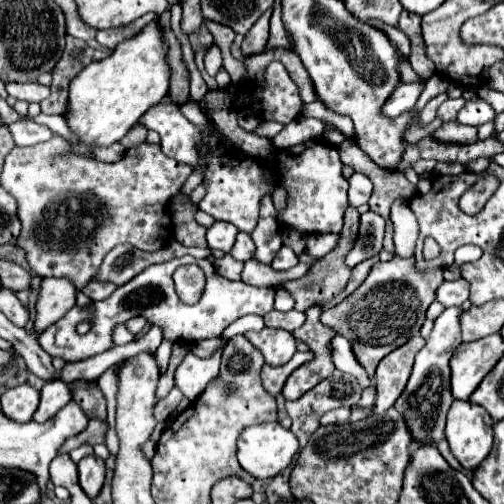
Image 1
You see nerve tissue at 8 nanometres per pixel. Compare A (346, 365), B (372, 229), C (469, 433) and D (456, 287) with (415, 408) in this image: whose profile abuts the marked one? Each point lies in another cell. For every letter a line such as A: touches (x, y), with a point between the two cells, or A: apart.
A: apart
B: apart
C: touches (445, 417)
D: touches (453, 305)

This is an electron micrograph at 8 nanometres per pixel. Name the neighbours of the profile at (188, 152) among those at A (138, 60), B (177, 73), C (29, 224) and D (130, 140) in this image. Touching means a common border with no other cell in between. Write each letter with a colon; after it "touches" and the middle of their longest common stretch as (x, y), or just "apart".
A: touches (150, 108)
B: touches (173, 103)
C: touches (174, 158)
D: touches (142, 126)

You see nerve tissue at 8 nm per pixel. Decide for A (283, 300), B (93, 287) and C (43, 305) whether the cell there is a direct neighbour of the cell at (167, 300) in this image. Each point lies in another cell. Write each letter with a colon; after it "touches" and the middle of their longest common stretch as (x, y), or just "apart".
A: touches (273, 298)
B: touches (106, 298)
C: touches (56, 322)

